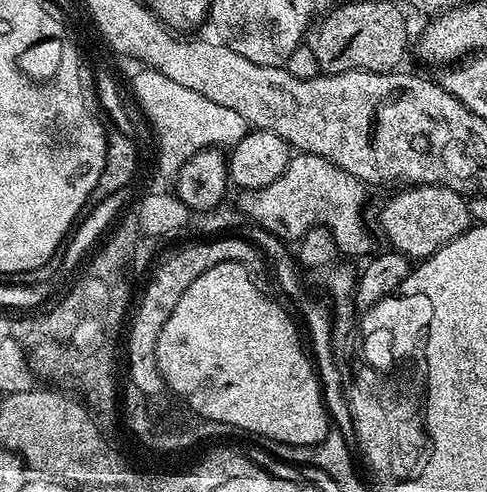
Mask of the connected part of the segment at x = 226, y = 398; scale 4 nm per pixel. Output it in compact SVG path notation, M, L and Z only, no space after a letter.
M224 261L199 275L187 291L183 291L183 299L175 303L175 311L171 311L167 323L163 323L163 331L159 331L159 343L157 344L157 359L161 362L163 379L171 382L171 387L179 390L179 395L187 398L187 403L195 406L195 411L209 413L210 419L219 419L221 423L233 424L236 429L251 431L255 435L263 435L272 441L282 441L288 445L314 445L319 443L331 432L329 410L325 408L325 398L314 362L307 356L303 337L297 334L297 325L252 281L250 274L239 263Z

